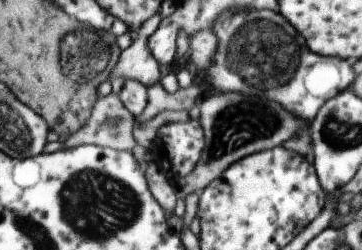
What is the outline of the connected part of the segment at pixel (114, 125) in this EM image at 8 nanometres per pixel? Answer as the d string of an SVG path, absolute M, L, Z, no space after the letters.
M110 92L105 97L97 98L87 121L78 131L70 133L68 138L63 141L64 148L92 144L115 150L131 150L135 145L131 133L134 122L133 115L122 105L119 95Z

